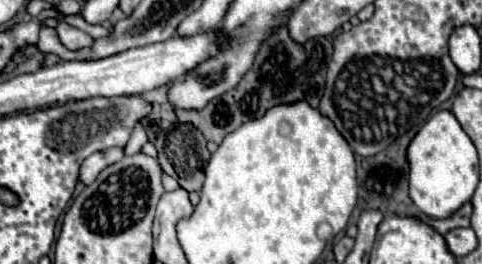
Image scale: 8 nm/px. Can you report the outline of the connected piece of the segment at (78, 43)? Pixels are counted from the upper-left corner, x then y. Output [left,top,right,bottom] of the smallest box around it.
[56,22,94,52]

